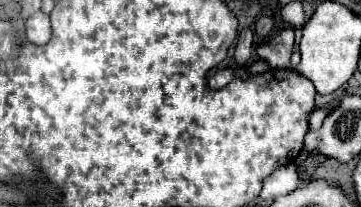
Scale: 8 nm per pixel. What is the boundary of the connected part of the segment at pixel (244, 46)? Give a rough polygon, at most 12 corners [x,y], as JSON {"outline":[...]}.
{"outline":[[242,30],[236,44],[238,66],[246,66],[252,58],[252,40],[250,30]]}

